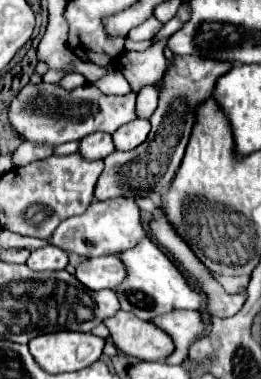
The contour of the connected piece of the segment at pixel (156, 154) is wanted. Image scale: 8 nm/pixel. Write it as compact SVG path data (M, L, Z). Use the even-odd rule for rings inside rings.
M198 54L174 56L162 80L156 84L158 108L150 116L152 130L148 138L140 146L136 146L132 152L112 152L110 156L104 158L104 172L98 178L94 198L110 200L116 196L128 196L128 198L150 196L158 202L160 194L170 186L182 162L192 126L196 124L196 108L212 96L214 82L222 74L226 74L230 68L232 68L232 62L202 58Z

